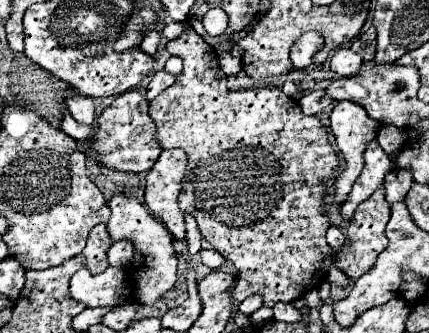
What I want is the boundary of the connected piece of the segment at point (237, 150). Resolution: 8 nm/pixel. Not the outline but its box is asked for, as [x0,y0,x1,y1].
[150,29,390,307]

